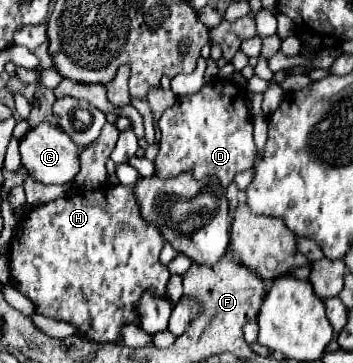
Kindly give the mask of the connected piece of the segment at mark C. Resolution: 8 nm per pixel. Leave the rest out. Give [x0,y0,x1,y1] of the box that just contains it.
[19,123,79,185]

